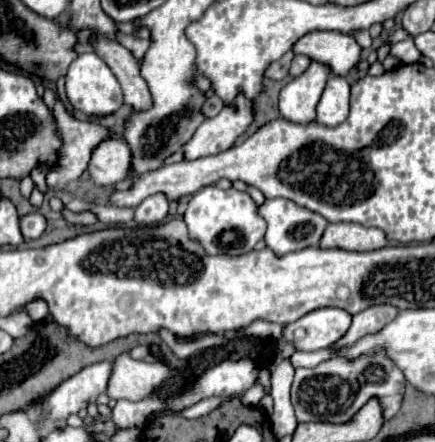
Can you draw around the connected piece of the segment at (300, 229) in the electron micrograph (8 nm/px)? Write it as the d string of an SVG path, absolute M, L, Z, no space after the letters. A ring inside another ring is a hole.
M266 199L266 203L258 209L258 213L268 223L264 241L278 255L286 255L286 253L300 251L306 247L316 247L320 243L324 229L328 227L328 221L322 215L308 211L304 207L298 207L296 203L292 203L288 199Z

